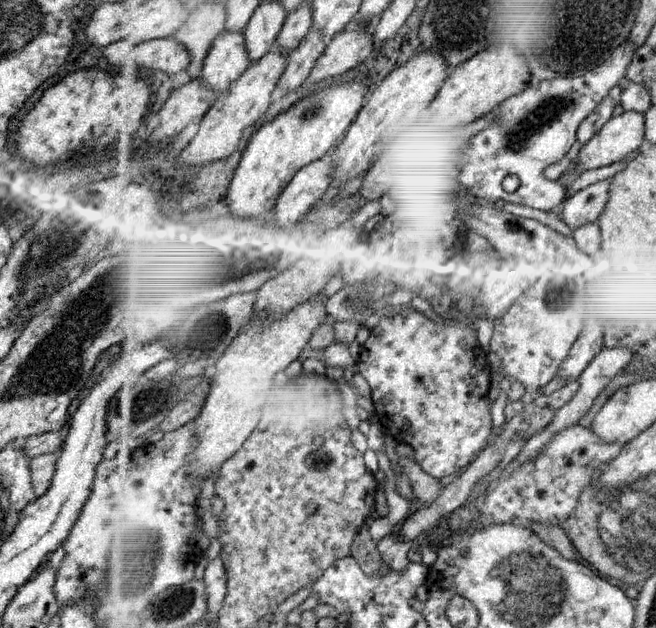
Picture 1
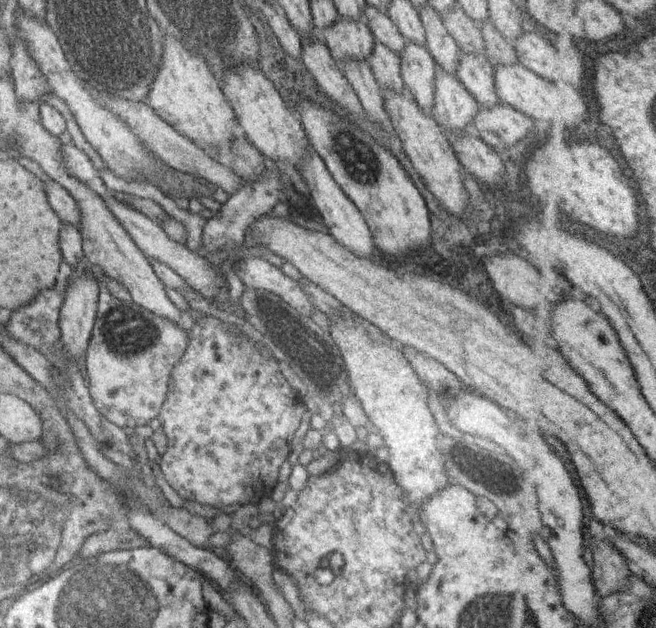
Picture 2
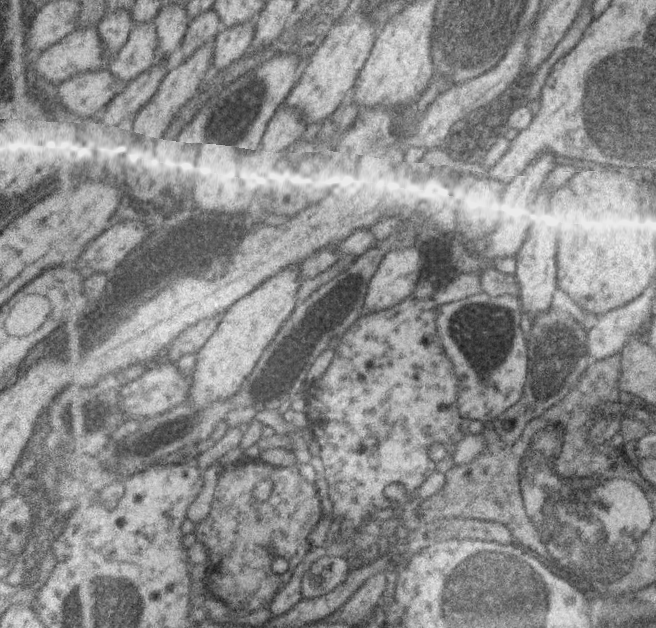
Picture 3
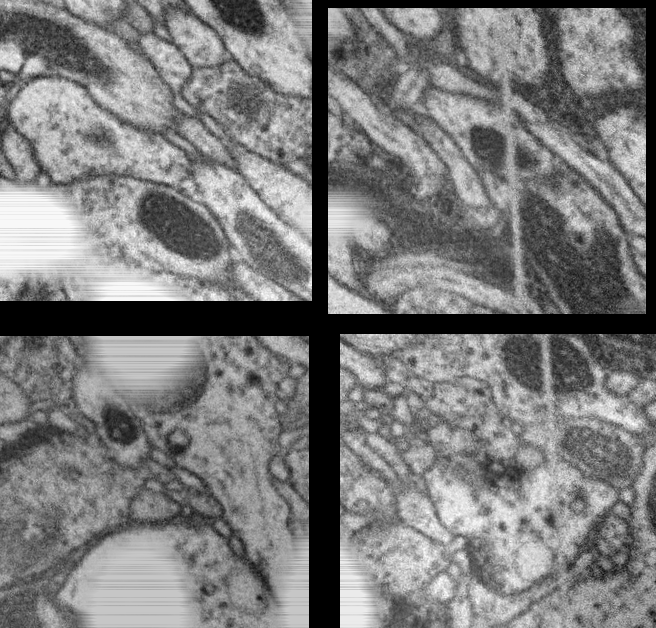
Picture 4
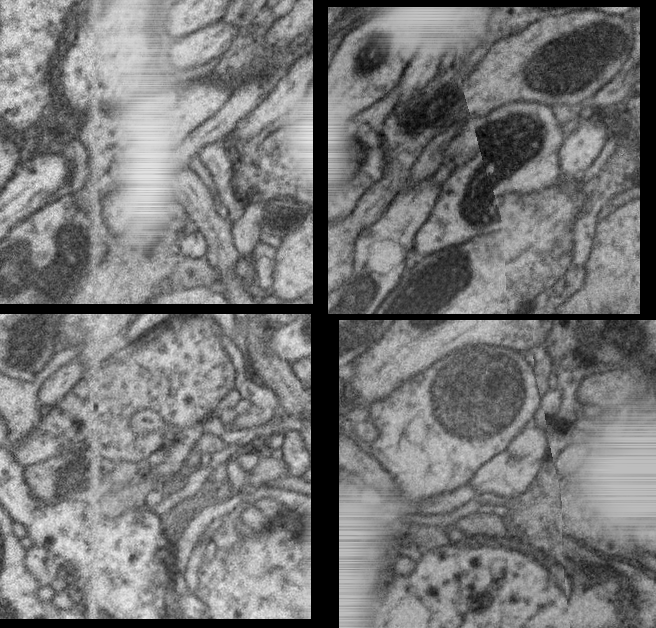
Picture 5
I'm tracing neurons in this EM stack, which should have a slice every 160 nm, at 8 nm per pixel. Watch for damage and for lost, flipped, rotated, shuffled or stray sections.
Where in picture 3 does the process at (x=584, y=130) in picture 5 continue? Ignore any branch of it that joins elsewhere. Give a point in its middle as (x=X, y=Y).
(x=537, y=269)

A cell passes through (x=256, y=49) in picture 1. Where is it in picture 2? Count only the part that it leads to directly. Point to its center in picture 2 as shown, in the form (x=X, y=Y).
(x=416, y=66)

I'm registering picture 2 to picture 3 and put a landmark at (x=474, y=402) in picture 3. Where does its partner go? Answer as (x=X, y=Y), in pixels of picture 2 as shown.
(x=135, y=409)

